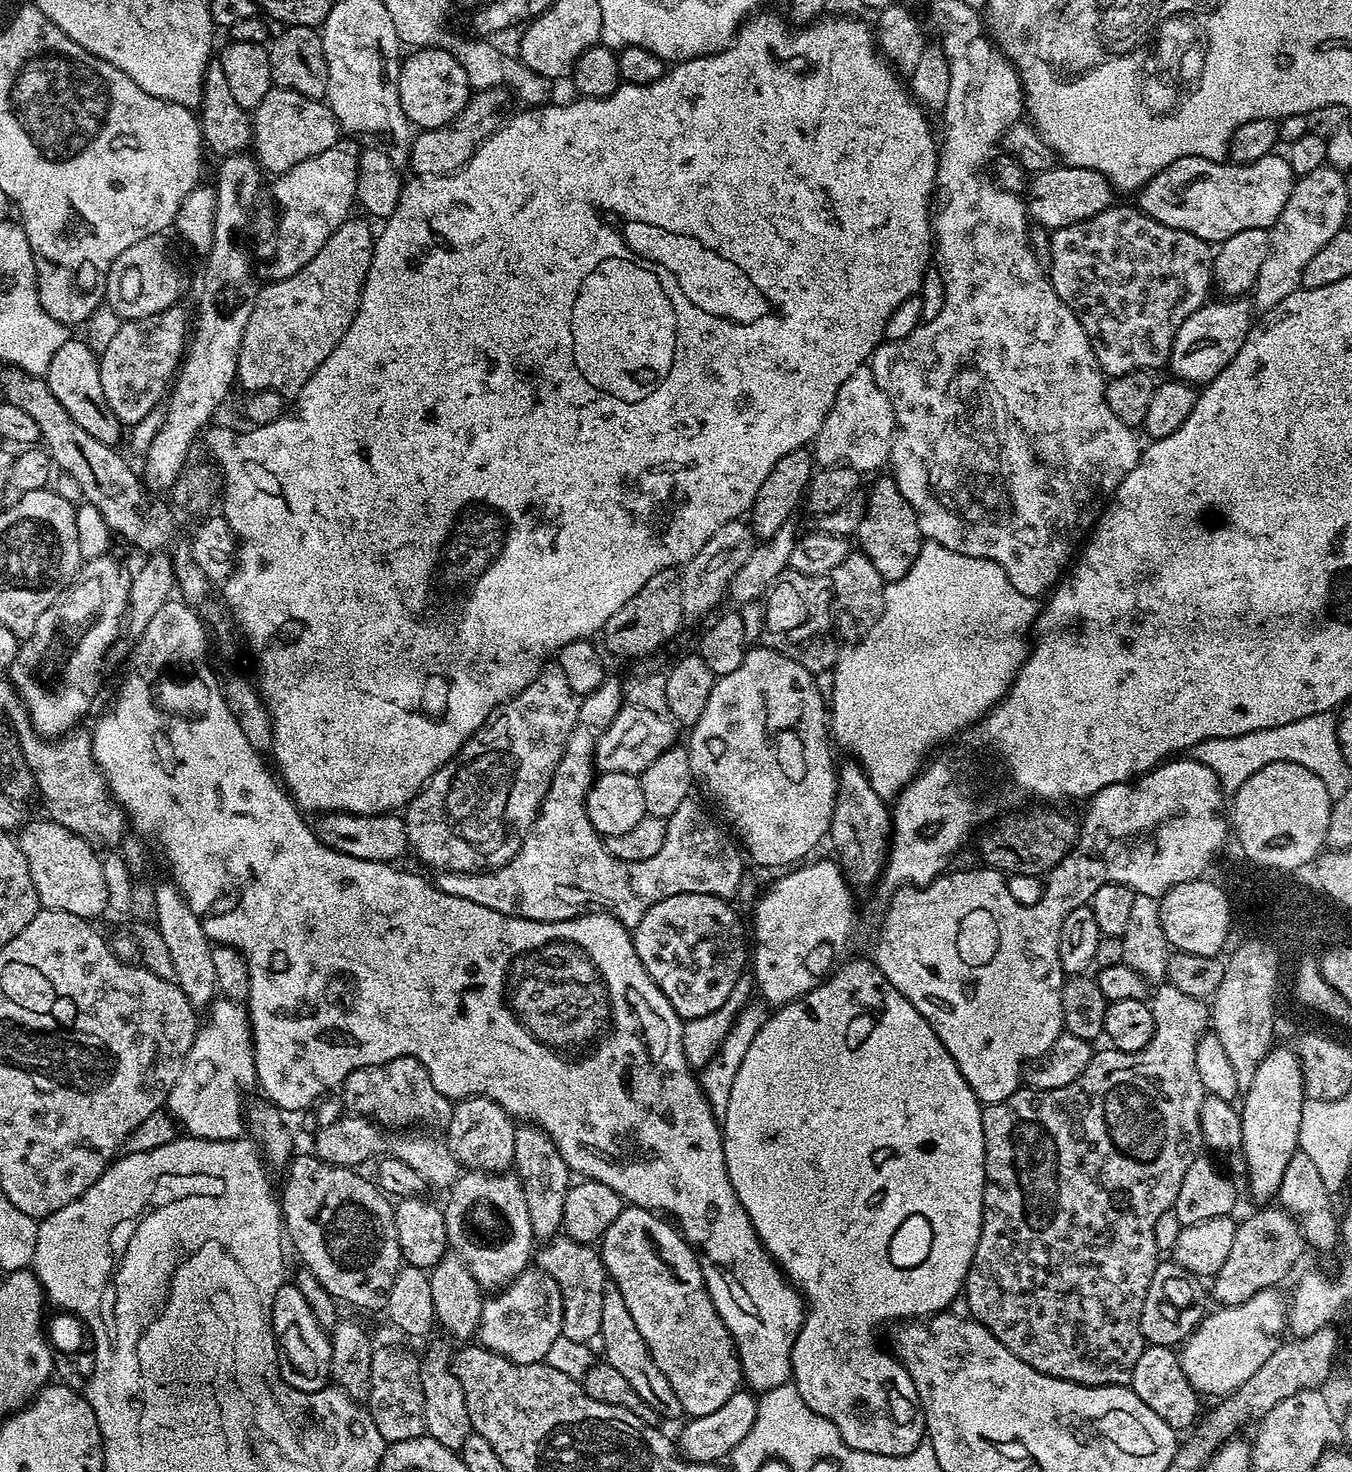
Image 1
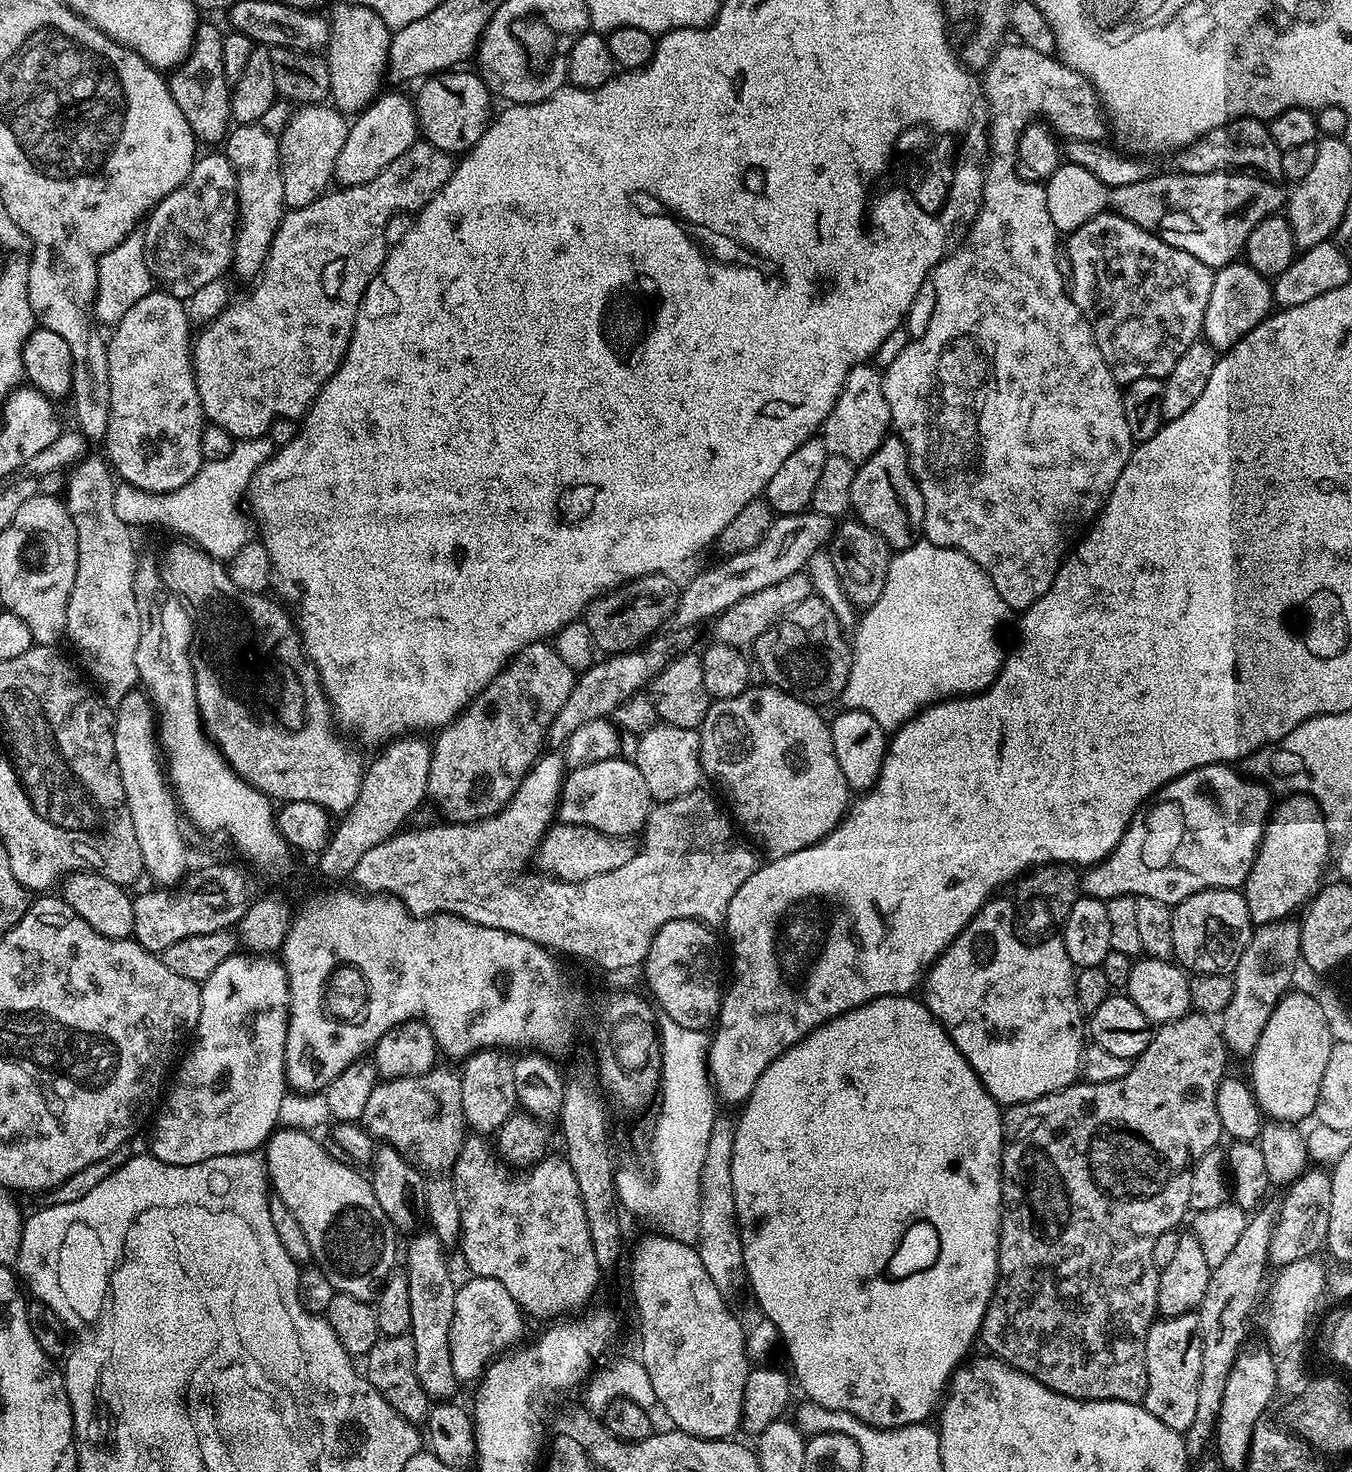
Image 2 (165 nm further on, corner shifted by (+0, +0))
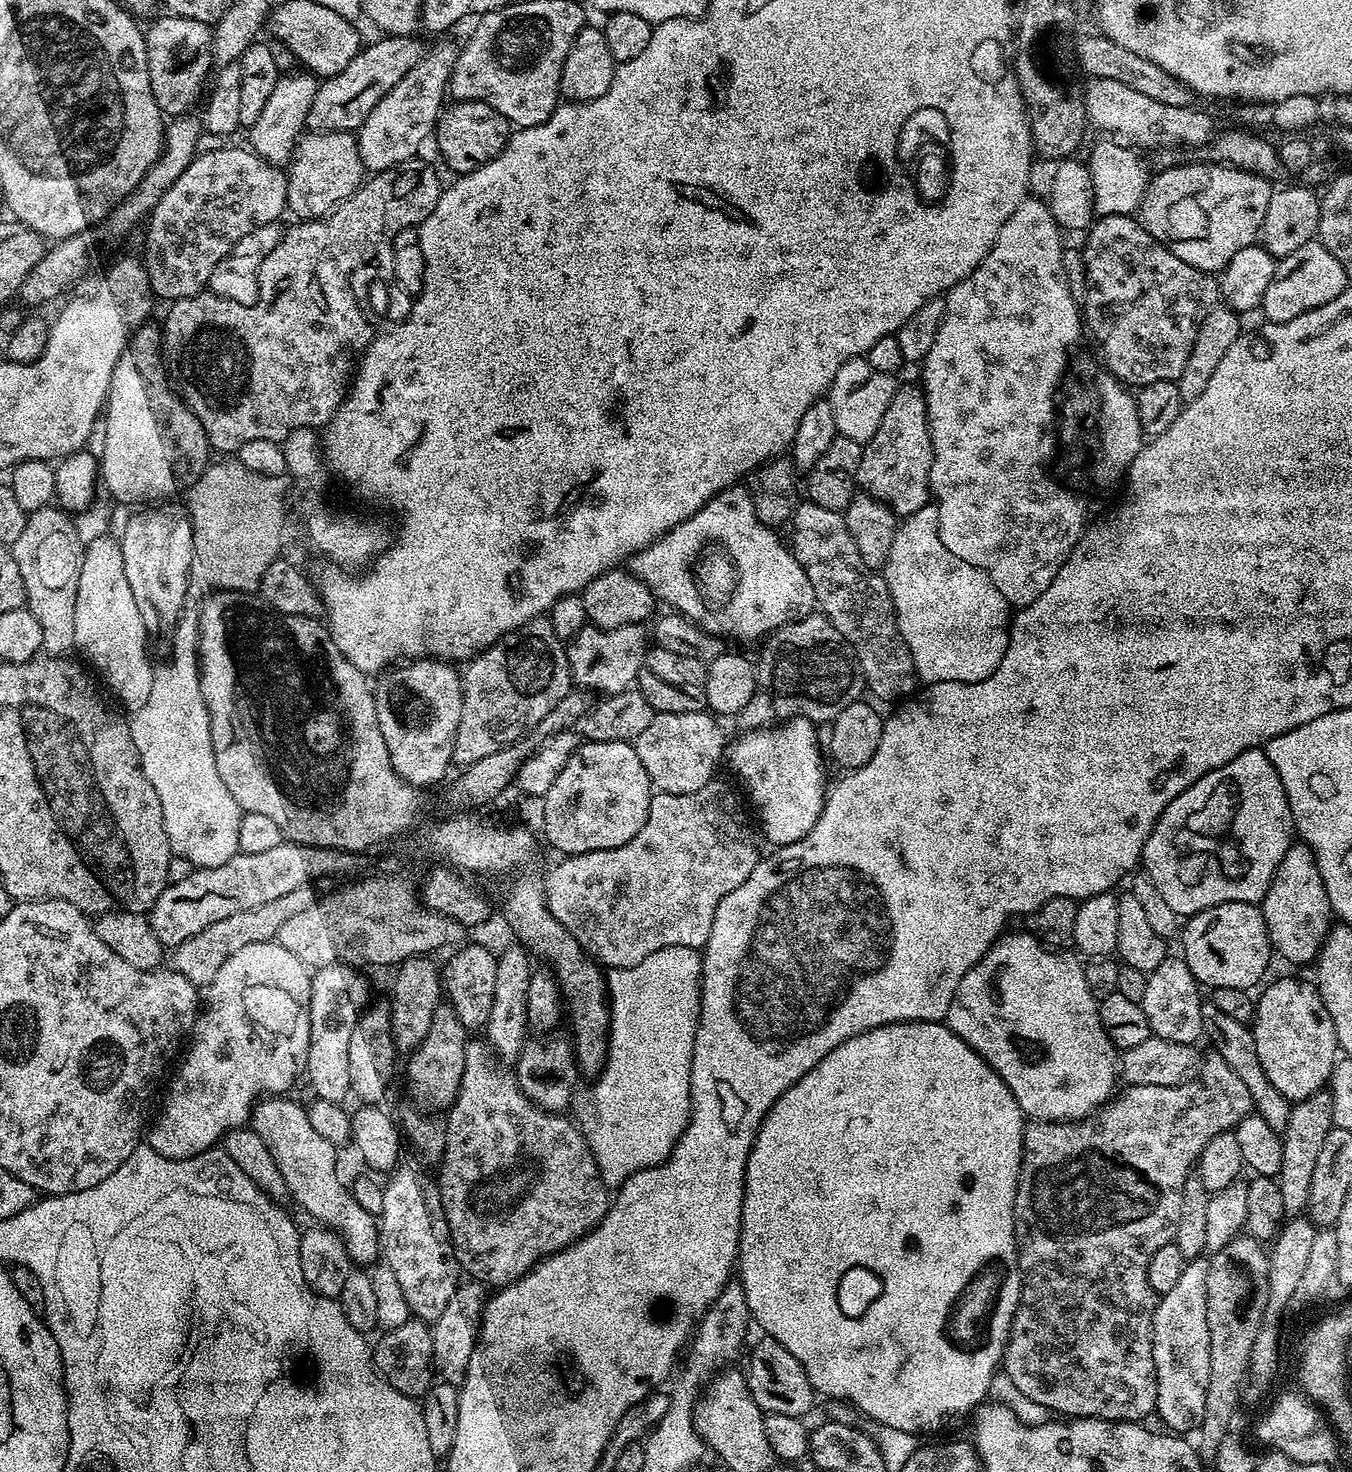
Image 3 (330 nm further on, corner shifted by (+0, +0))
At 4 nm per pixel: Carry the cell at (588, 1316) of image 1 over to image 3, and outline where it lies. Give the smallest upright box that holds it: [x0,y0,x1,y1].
[438,1039,610,1286]

